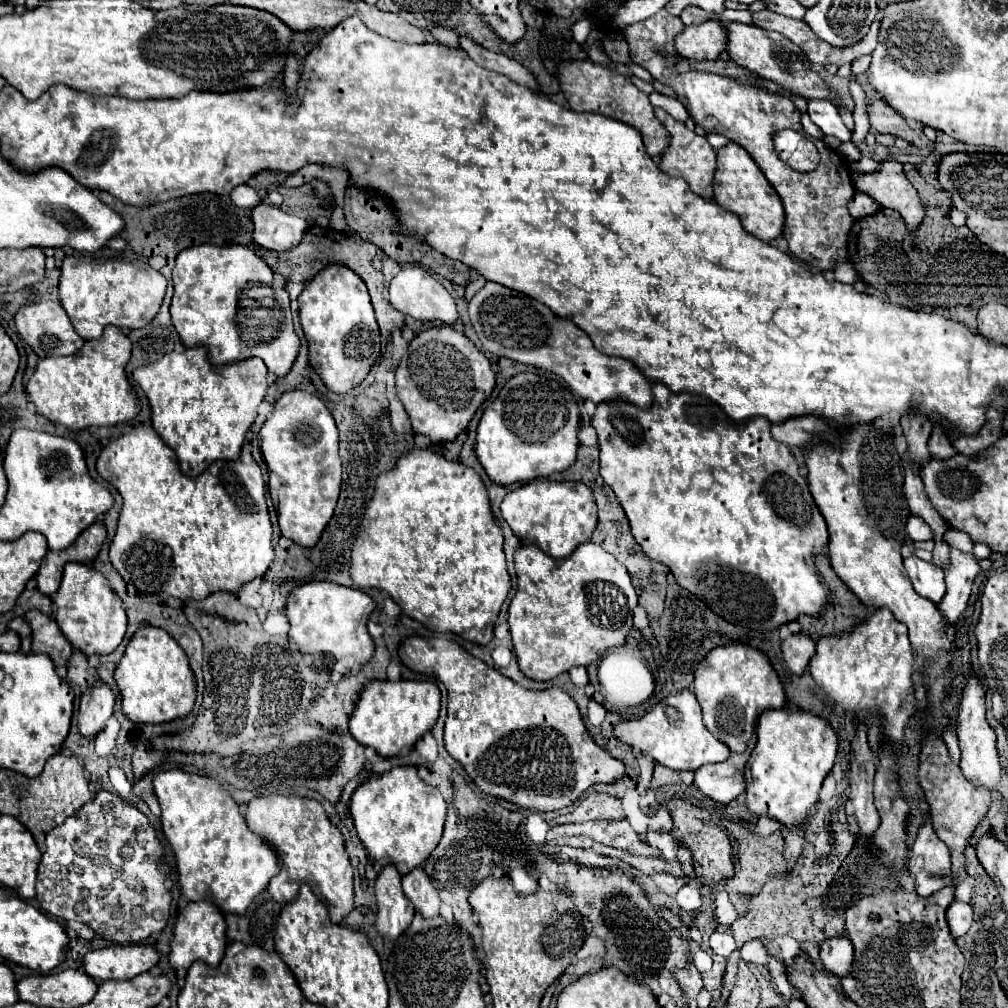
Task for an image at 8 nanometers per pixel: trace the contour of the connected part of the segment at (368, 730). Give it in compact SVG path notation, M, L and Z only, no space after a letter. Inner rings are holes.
M369 680L359 694L355 712L349 718L349 732L363 746L375 748L381 756L397 756L433 728L439 716L441 692L429 680Z

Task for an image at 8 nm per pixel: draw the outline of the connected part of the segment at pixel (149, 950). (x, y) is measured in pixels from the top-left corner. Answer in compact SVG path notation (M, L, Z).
M125 944L87 952L83 958L83 966L85 972L97 982L129 980L151 970L159 962L159 958L161 954L153 946Z

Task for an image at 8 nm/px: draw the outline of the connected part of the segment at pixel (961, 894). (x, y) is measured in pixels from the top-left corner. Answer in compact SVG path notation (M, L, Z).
M967 876L967 878L961 878L955 886L955 898L961 900L961 902L969 902L971 900L971 894L973 894L973 878Z

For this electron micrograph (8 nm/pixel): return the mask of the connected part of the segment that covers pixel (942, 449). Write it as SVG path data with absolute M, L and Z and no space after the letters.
M939 424L933 426L931 438L929 438L929 452L933 458L939 458L939 460L945 460L945 458L951 458L957 454L957 450L951 446L945 430Z

